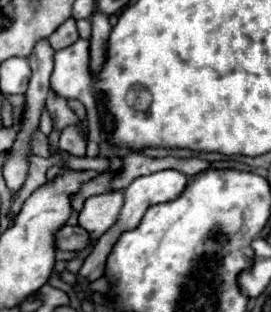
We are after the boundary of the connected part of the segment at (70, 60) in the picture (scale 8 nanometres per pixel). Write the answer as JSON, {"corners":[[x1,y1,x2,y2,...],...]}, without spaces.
{"corners":[[78,39,66,49,56,51,54,55,54,73,50,77,52,89,66,97,66,99,78,99,86,111,88,111,88,157,98,155,98,143,100,143,100,127,98,127,98,117,96,117,96,97,92,91,92,75,88,69,90,63,90,53,88,53,88,39]]}

